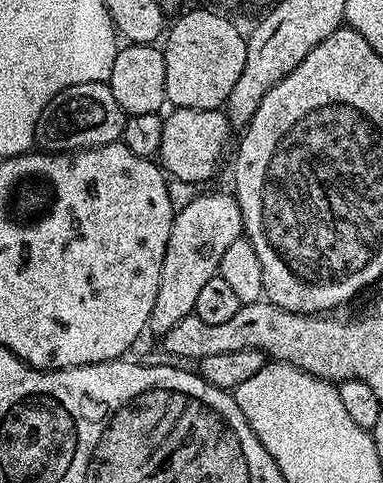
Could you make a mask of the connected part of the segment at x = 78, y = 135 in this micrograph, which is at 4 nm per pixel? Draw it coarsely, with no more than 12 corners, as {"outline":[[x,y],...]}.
{"outline":[[106,83],[75,84],[43,108],[45,152],[118,141],[125,109]]}

